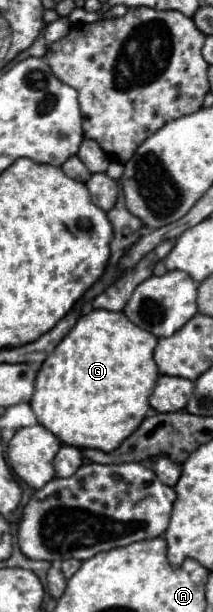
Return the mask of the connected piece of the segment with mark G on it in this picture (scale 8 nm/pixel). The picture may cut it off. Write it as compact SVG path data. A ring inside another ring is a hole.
M93 309L91 313L79 317L73 329L43 361L37 373L35 393L31 397L31 409L37 421L49 429L63 445L99 449L105 453L117 449L133 431L137 431L149 411L149 395L153 393L159 377L157 365L153 361L155 345L157 337L133 325L123 313Z

